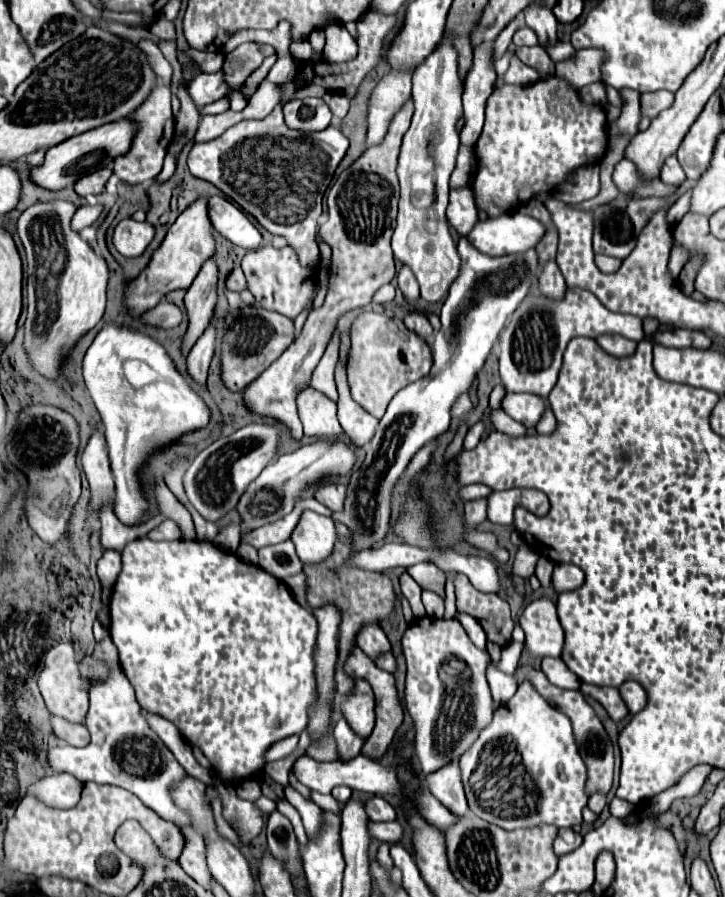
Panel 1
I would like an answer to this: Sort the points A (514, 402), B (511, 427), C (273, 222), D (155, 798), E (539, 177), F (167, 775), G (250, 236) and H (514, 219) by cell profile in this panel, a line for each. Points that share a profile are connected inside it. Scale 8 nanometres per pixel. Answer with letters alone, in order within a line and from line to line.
A
B
C
D F
E
G
H

